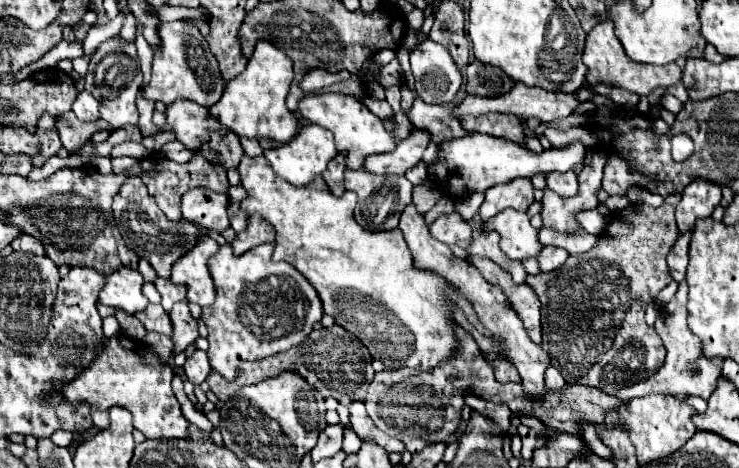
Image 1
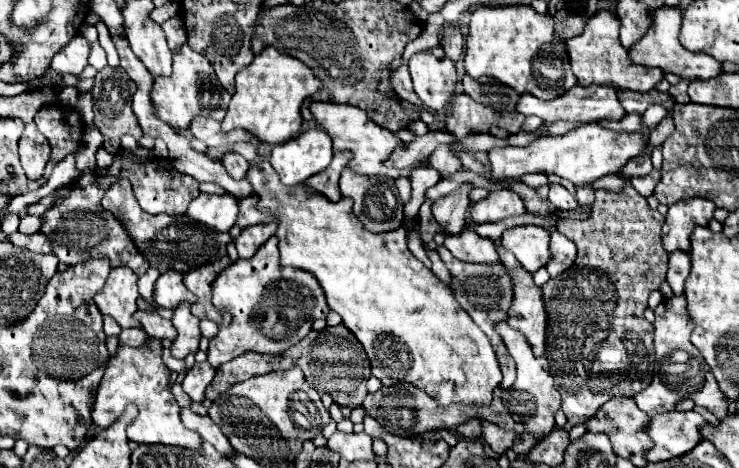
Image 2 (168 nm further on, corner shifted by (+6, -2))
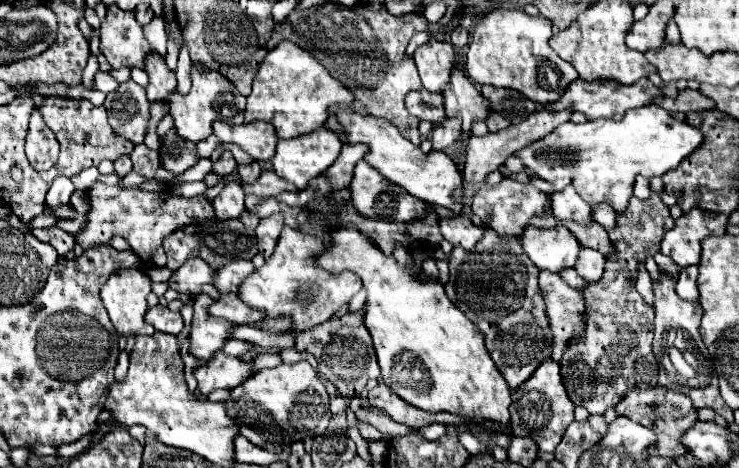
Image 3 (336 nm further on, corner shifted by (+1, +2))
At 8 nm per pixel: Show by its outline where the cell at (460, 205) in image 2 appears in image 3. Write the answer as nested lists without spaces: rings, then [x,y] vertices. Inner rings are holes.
[[[543,108],[543,110],[537,110],[533,112],[527,120],[523,120],[521,124],[517,126],[509,126],[509,128],[495,132],[495,134],[485,134],[485,136],[471,136],[469,138],[469,144],[467,144],[467,160],[465,160],[465,168],[463,168],[463,178],[467,182],[481,182],[487,178],[487,174],[491,174],[493,170],[497,170],[501,164],[505,164],[505,160],[509,156],[513,156],[517,150],[529,146],[531,142],[537,142],[541,140],[543,136],[547,136],[551,130],[555,130],[557,126],[561,126],[563,122],[567,122],[571,118],[573,110],[567,108],[567,110],[549,110],[549,108]]]

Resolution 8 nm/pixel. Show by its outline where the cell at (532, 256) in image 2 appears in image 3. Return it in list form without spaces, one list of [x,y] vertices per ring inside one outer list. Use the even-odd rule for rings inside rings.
[[[529,226],[521,236],[525,252],[539,270],[561,272],[563,268],[575,268],[577,254],[581,250],[579,240],[565,226],[537,228]]]

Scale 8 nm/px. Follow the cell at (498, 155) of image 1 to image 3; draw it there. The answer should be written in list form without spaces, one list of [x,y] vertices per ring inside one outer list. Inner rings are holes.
[[[657,104],[641,106],[635,110],[627,110],[623,120],[589,120],[585,124],[575,124],[575,122],[565,122],[559,128],[555,128],[551,134],[547,134],[541,142],[533,142],[533,146],[527,146],[517,154],[525,168],[529,168],[533,174],[537,174],[541,180],[547,180],[551,184],[557,184],[557,192],[561,192],[567,184],[573,184],[577,194],[585,198],[591,206],[595,204],[609,204],[615,214],[623,214],[631,196],[633,196],[633,184],[637,176],[653,178],[653,176],[663,176],[669,170],[675,170],[681,160],[685,160],[689,154],[693,154],[703,142],[703,134],[689,126],[687,122],[677,122],[669,112],[665,112]]]

